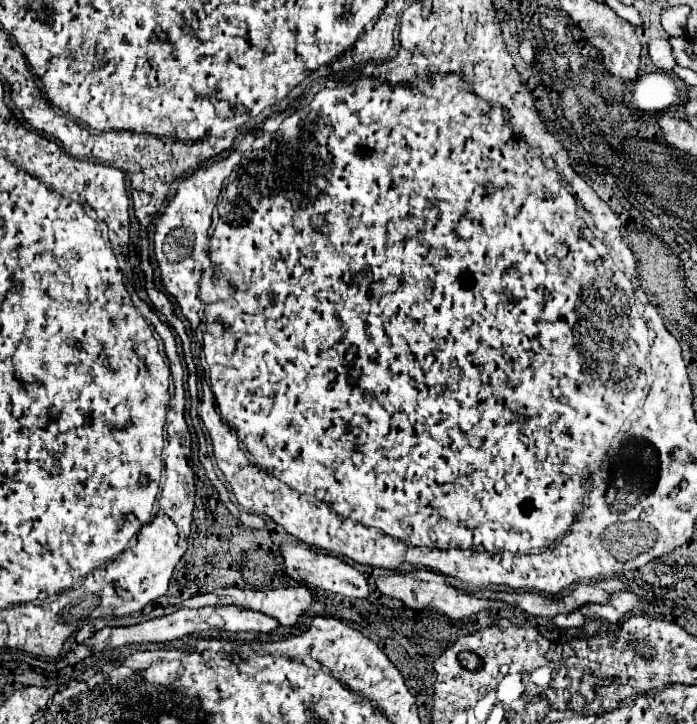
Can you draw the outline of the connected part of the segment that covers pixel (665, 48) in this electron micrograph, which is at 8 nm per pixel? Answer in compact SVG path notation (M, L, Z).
M654 39L654 41L648 43L648 51L650 51L652 63L654 63L658 69L670 71L670 69L676 65L668 41L664 41L664 39Z

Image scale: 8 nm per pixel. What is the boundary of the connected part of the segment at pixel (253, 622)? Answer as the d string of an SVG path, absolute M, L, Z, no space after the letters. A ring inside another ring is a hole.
M238 609L236 613L236 631L256 631L256 633L270 633L278 627L280 623L260 611L252 609Z

